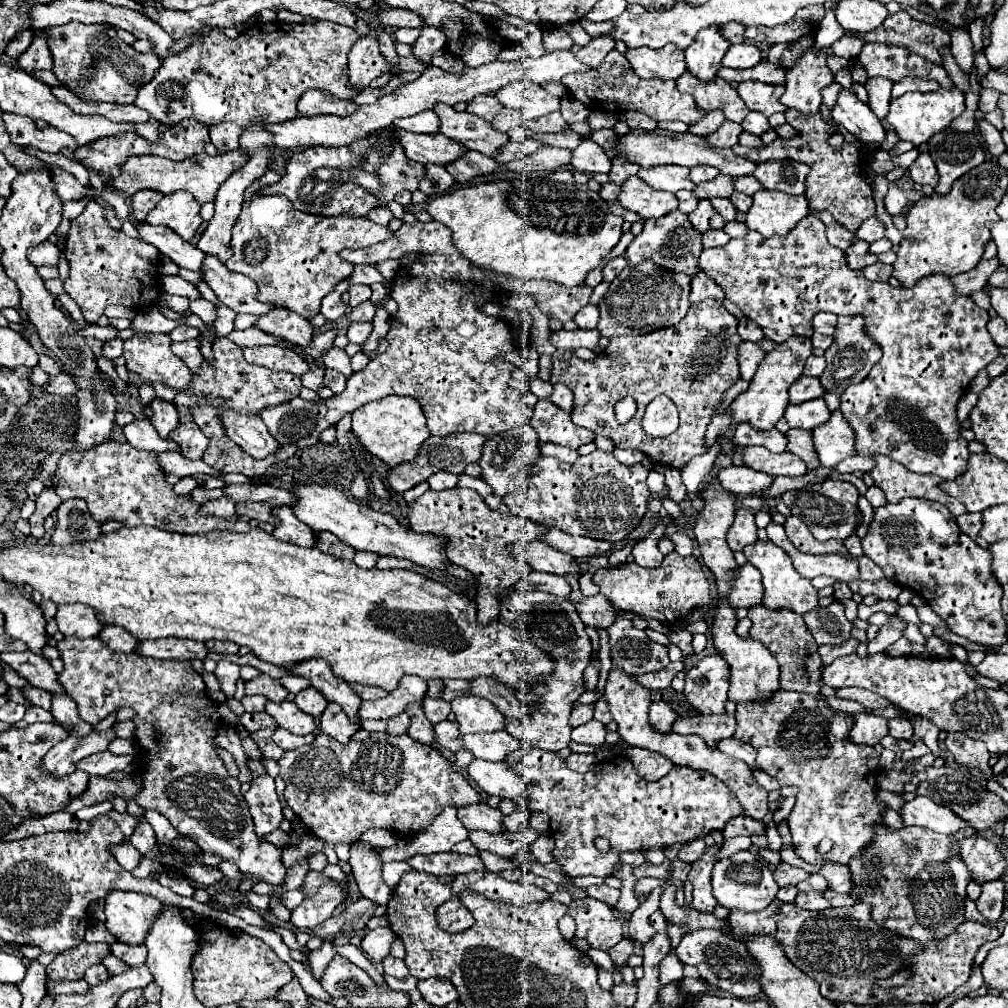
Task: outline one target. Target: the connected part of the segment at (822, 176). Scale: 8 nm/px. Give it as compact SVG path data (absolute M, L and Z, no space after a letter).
M787 109L785 111L787 123L797 131L795 137L791 139L775 139L769 145L751 149L751 147L741 147L735 145L733 151L745 159L751 159L755 163L765 163L765 161L779 161L779 159L793 159L801 161L811 167L811 171L806 178L805 196L809 201L809 209L813 211L829 211L835 221L845 225L849 231L855 231L865 219L875 215L875 201L873 201L873 189L871 185L863 179L863 151L875 151L875 143L863 143L863 141L853 141L847 143L843 141L841 149L833 149L829 145L829 137L833 133L839 133L839 123L833 119L823 119L821 113L815 115L799 115L797 111Z

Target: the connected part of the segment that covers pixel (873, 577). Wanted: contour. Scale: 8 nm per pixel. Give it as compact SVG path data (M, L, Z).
M867 555L859 557L859 573L861 573L859 579L863 579L863 581L881 581L881 579L885 579L883 571Z

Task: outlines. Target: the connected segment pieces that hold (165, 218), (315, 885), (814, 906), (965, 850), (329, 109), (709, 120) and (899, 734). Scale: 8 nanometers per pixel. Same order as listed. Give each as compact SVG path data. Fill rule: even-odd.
M175 191L171 195L165 195L157 203L157 207L149 211L145 221L151 225L165 225L181 239L191 241L203 221L199 209L201 205L195 203L195 199L187 195L187 191Z
M309 871L309 875L307 875L307 877L305 877L305 881L303 881L303 891L305 891L305 897L315 895L315 891L319 889L319 885L321 885L321 883L327 883L327 881L331 881L331 879L327 879L327 877L319 875L317 871Z
M799 893L795 905L809 911L823 911L829 907L829 901L823 897L823 893Z
M973 833L961 839L961 859L965 861L971 879L981 885L1001 879L1001 875L1007 871L1005 855L997 843L981 833Z
M307 91L305 95L301 95L301 99L297 103L297 113L301 117L313 117L313 115L347 117L355 109L359 109L355 103L335 99L333 95L327 95L325 91Z
M711 111L704 119L701 119L701 123L690 126L688 131L695 135L709 135L709 133L716 131L724 121L725 117L722 111Z
M905 717L889 719L889 735L895 739L911 739L913 737L913 725Z

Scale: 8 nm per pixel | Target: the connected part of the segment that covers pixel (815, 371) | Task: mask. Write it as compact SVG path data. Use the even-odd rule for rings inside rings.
M811 355L811 357L807 359L807 363L805 363L805 371L803 371L803 375L821 377L823 369L825 369L825 357L815 357L815 355Z

